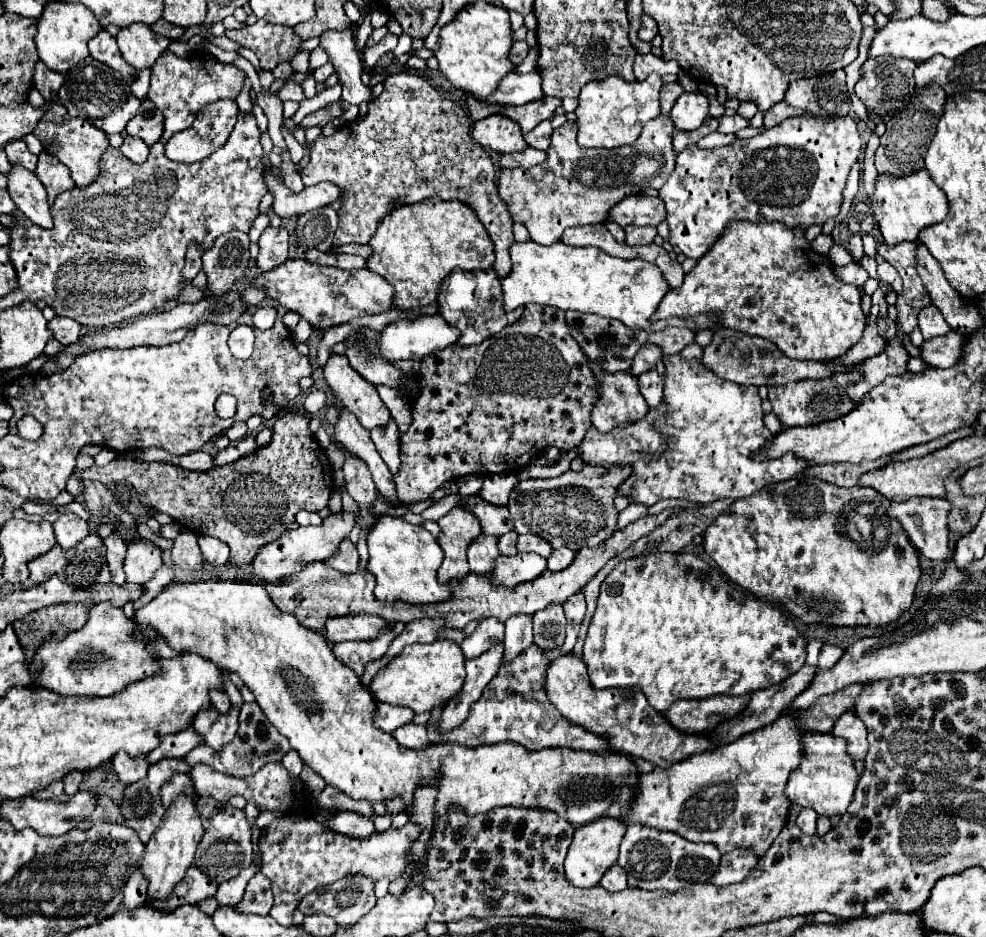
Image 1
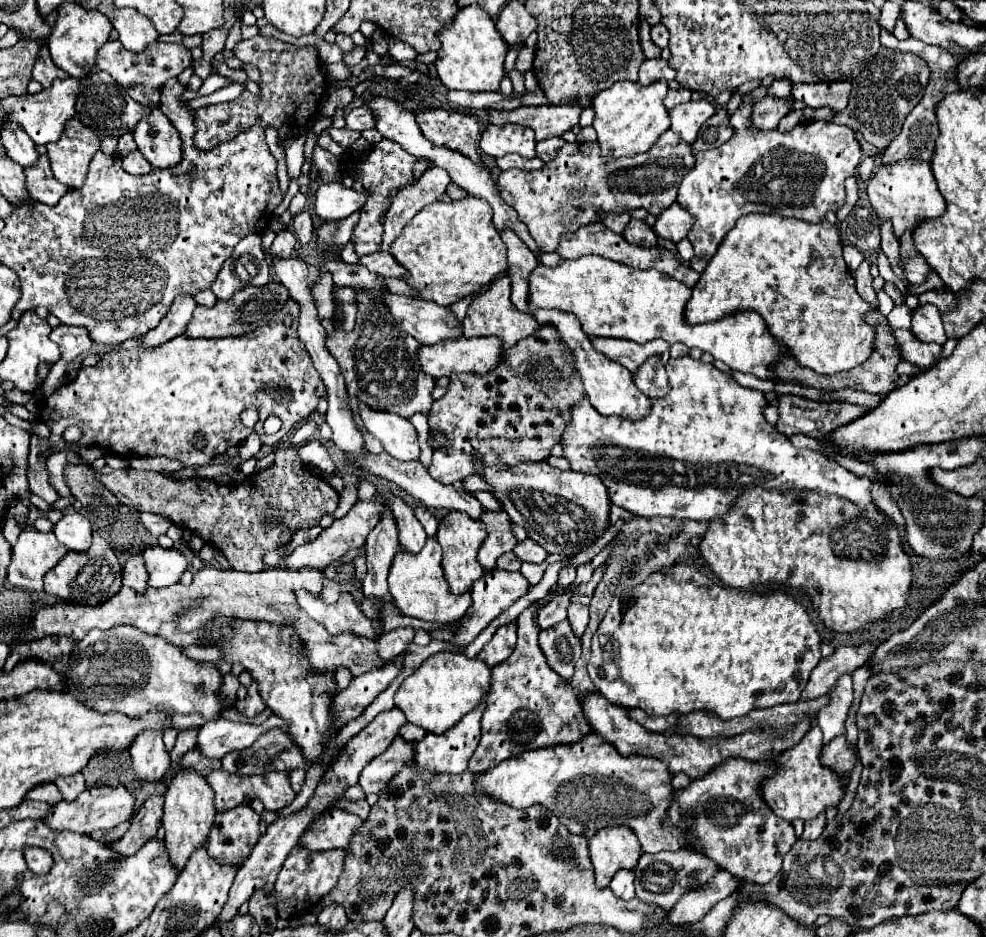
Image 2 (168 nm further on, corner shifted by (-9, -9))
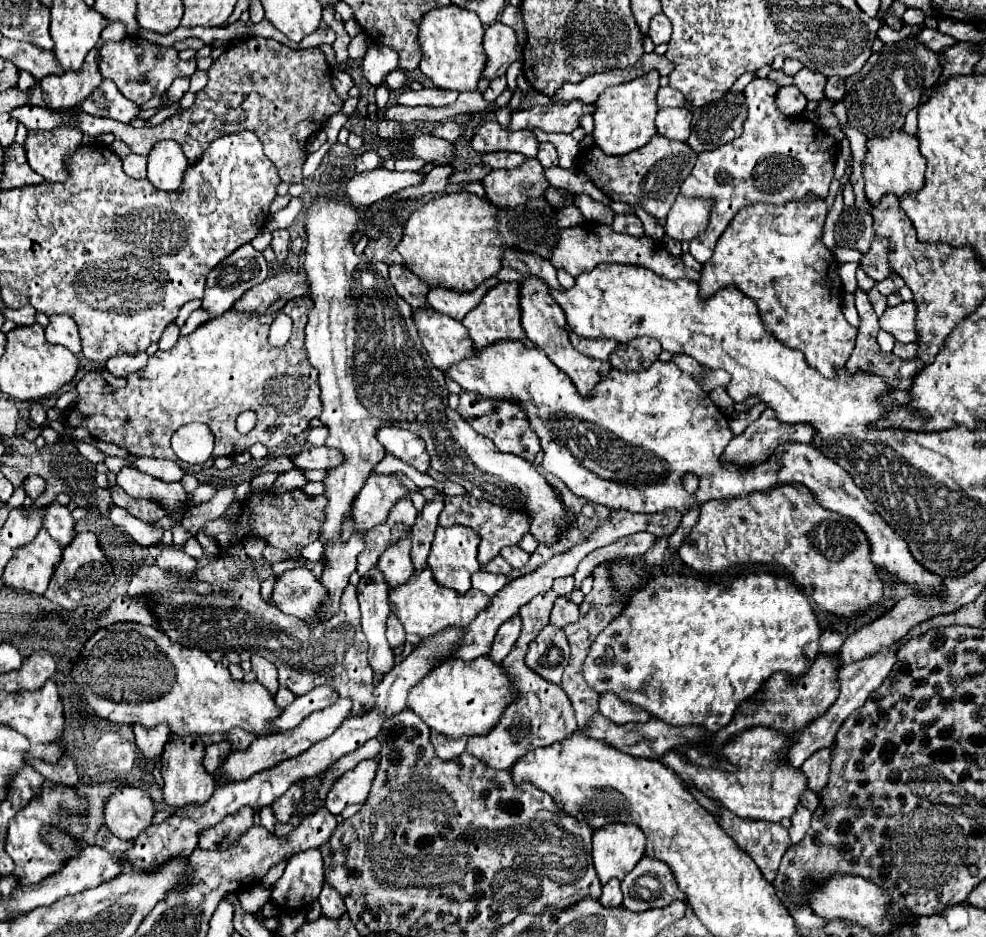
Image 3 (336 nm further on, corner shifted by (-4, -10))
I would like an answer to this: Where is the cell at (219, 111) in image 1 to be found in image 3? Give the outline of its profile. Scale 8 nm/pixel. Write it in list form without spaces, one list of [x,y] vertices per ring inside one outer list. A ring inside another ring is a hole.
[[[247,37],[247,39],[237,39],[237,41],[229,41],[225,51],[219,55],[219,59],[213,61],[209,73],[209,83],[205,85],[205,89],[201,89],[195,95],[195,103],[191,109],[181,109],[179,113],[175,113],[171,119],[167,119],[165,123],[157,125],[157,127],[143,127],[143,129],[133,129],[125,123],[115,123],[113,119],[95,119],[87,113],[79,113],[77,117],[67,117],[67,115],[55,115],[49,109],[41,109],[41,107],[19,107],[19,111],[11,111],[11,115],[15,115],[15,119],[19,123],[23,123],[27,129],[45,129],[51,131],[59,125],[75,125],[79,127],[83,133],[97,137],[101,133],[113,133],[117,139],[123,139],[129,147],[131,147],[131,155],[123,159],[123,169],[129,177],[133,179],[145,179],[147,177],[147,159],[143,159],[141,155],[149,155],[149,151],[153,149],[155,143],[165,141],[165,139],[173,139],[181,145],[189,165],[197,163],[205,149],[219,137],[223,135],[231,135],[231,133],[241,133],[241,131],[253,131],[259,141],[263,143],[263,153],[273,161],[273,165],[279,171],[279,177],[283,183],[293,185],[293,183],[301,183],[303,175],[303,163],[307,159],[307,141],[313,133],[323,129],[323,123],[337,111],[341,111],[343,107],[343,99],[339,99],[339,95],[335,93],[335,87],[331,83],[331,67],[325,59],[325,55],[317,49],[317,47],[309,47],[309,49],[291,49],[275,39],[265,39],[265,37]]]

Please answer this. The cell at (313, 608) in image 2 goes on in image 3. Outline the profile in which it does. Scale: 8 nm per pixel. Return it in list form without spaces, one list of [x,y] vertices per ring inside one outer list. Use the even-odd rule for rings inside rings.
[[[295,567],[275,577],[271,597],[283,613],[305,619],[319,611],[325,599],[325,589],[309,569]]]

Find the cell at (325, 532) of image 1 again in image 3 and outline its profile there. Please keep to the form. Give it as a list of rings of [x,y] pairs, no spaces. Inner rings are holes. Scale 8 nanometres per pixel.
[[[371,473],[353,503],[353,519],[347,519],[347,523],[343,523],[343,539],[347,539],[351,531],[367,533],[371,527],[383,523],[391,507],[399,499],[407,497],[407,493],[409,489],[395,475]]]

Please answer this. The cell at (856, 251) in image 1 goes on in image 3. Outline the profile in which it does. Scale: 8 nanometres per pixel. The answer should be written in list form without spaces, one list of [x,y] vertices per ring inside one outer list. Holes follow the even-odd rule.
[[[857,289],[855,291],[855,305],[857,305],[857,311],[859,311],[859,327],[857,327],[857,345],[853,349],[853,357],[849,357],[847,361],[847,369],[851,371],[857,371],[857,369],[867,369],[867,371],[873,371],[877,375],[881,375],[883,379],[887,379],[889,387],[891,389],[911,389],[913,385],[913,379],[915,375],[925,367],[921,359],[911,359],[911,361],[905,361],[905,359],[899,359],[897,355],[893,353],[883,353],[875,341],[877,333],[879,333],[879,317],[875,315],[873,307],[871,307],[871,301],[867,299],[867,293]]]

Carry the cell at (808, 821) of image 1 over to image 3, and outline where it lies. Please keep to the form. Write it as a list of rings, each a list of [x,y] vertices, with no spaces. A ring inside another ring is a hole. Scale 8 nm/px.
[[[803,805],[797,807],[795,815],[791,817],[791,827],[789,827],[789,837],[791,837],[791,841],[793,841],[793,843],[799,843],[799,841],[805,837],[809,825],[811,825],[811,811],[807,811]]]

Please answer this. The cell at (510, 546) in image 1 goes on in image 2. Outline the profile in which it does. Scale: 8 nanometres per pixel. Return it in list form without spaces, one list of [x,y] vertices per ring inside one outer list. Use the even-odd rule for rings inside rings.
[[[508,552],[508,554],[504,554],[504,556],[498,558],[498,568],[500,568],[500,570],[510,570],[510,572],[514,572],[514,570],[520,570],[520,566],[522,566],[522,562],[516,558],[514,552]]]

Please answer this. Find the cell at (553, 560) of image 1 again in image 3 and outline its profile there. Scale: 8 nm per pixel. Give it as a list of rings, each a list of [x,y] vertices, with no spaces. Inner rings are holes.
[[[561,577],[561,579],[555,579],[553,583],[553,591],[557,595],[567,595],[573,591],[573,577]]]

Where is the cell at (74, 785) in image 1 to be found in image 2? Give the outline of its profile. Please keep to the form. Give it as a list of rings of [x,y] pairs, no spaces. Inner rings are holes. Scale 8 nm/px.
[[[74,774],[74,776],[68,776],[68,778],[56,778],[54,784],[60,788],[60,792],[64,794],[66,800],[76,800],[86,790],[82,774]]]

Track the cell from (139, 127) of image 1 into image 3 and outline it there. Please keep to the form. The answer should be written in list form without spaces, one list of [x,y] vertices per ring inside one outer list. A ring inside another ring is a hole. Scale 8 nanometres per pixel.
[[[171,141],[157,143],[151,149],[151,155],[147,159],[149,159],[147,179],[157,189],[163,189],[163,191],[179,189],[179,185],[183,181],[183,173],[189,167],[187,157],[183,155],[179,143],[171,143]]]

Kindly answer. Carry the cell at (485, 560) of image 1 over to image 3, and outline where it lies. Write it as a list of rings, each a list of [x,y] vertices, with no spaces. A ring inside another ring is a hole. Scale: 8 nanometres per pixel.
[[[457,495],[457,497],[445,497],[445,509],[439,515],[439,525],[451,527],[451,525],[465,525],[471,527],[475,533],[479,533],[479,563],[489,563],[493,557],[499,555],[499,551],[507,545],[517,545],[529,531],[531,531],[531,517],[523,511],[513,511],[507,507],[499,507],[493,503],[487,503],[485,499],[475,499],[473,495]]]

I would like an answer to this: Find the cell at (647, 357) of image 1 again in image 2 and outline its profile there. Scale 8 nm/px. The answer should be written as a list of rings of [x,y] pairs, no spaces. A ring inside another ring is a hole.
[[[592,338],[592,344],[596,350],[612,358],[614,362],[626,366],[632,374],[638,372],[638,368],[650,358],[658,356],[668,350],[668,342],[664,340],[652,340],[648,344],[636,344],[630,340],[620,340],[620,338]]]

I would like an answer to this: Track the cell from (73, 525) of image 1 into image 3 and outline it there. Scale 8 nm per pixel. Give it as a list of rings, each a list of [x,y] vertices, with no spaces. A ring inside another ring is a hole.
[[[51,501],[49,505],[45,505],[45,515],[43,515],[43,527],[47,529],[47,533],[61,545],[65,547],[67,543],[71,543],[73,539],[73,517],[71,517],[71,511],[57,503],[57,501]]]

